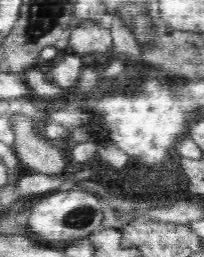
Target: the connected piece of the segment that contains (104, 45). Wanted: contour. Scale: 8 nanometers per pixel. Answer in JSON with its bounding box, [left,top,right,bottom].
[68,19,111,54]

